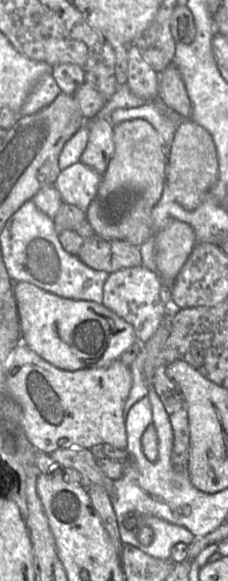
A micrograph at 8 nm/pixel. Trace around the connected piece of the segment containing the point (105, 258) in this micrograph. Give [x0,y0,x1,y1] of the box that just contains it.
[78,234,142,274]

